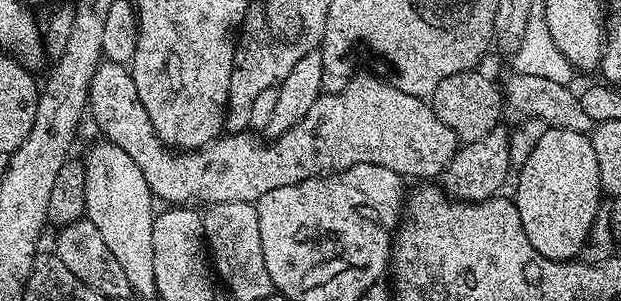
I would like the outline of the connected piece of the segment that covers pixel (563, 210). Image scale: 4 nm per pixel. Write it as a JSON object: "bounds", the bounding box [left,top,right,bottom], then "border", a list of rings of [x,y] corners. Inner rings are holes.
{"bounds":[512,127,604,261],"border":[[[547,127],[544,136],[536,143],[532,155],[516,173],[518,186],[512,192],[512,200],[520,211],[520,223],[524,223],[524,235],[540,255],[553,261],[572,261],[581,254],[588,239],[588,231],[596,219],[598,206],[603,204],[604,192],[600,183],[600,167],[596,163],[596,151],[585,133],[564,131]]]}

